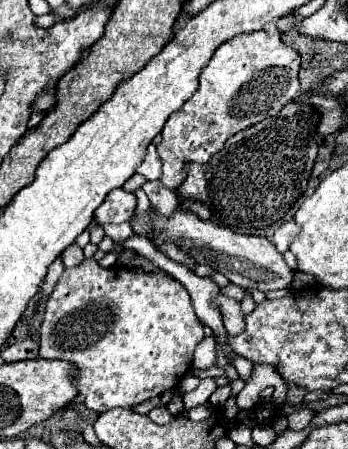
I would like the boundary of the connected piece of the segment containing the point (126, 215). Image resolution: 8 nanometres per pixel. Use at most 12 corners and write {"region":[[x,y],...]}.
{"region":[[112,190],[94,214],[96,224],[132,220],[136,196]]}

